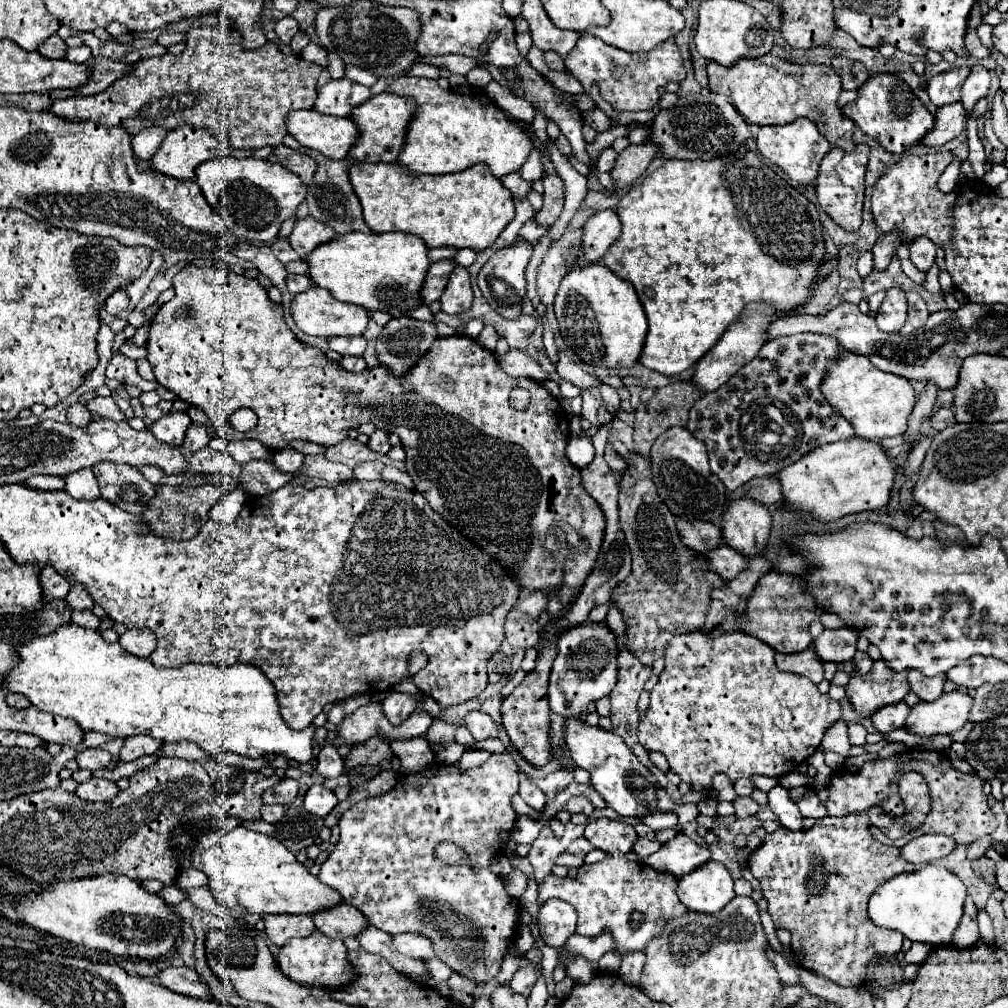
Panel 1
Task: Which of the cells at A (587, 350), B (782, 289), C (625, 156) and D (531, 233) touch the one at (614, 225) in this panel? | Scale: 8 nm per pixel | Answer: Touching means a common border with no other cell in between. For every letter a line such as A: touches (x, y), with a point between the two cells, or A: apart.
A: touches (589, 262)
B: touches (618, 235)
C: apart
D: apart

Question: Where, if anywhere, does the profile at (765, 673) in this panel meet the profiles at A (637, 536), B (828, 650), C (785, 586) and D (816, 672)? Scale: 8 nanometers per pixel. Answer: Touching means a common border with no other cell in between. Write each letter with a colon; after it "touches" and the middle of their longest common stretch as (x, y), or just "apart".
A: touches (674, 637)
B: apart
C: touches (746, 634)
D: touches (791, 672)

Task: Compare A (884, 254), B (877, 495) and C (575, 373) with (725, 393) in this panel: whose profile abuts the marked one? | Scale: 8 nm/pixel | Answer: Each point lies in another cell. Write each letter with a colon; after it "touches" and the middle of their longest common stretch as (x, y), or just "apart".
A: apart
B: touches (813, 450)
C: apart

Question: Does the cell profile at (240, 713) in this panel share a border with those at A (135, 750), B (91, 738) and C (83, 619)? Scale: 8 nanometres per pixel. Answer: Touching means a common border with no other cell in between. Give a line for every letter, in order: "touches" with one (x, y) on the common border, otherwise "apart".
A: touches (144, 734)
B: touches (100, 733)
C: touches (83, 626)

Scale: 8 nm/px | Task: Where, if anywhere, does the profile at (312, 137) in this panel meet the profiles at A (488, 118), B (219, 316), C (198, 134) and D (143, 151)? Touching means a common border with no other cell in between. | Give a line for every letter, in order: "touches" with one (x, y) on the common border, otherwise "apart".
A: apart
B: apart
C: apart
D: apart

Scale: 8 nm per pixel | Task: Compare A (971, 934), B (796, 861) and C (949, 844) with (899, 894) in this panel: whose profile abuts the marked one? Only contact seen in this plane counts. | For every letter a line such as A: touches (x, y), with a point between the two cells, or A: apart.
A: touches (959, 920)
B: touches (872, 894)
C: touches (927, 863)

